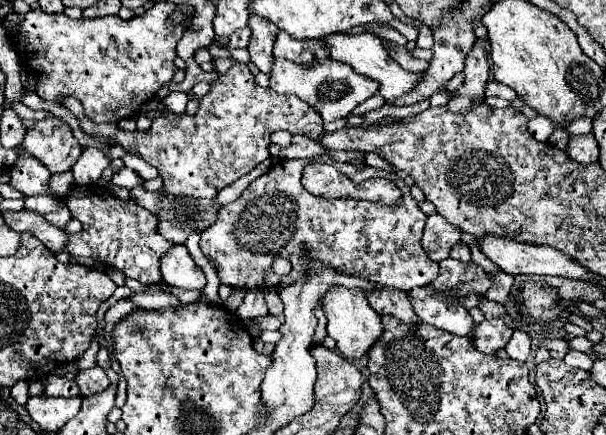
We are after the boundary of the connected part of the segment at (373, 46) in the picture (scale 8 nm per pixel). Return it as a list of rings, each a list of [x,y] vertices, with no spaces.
[[[363,32],[363,34],[335,34],[335,36],[325,36],[323,38],[325,42],[325,48],[329,50],[329,58],[331,60],[337,60],[337,62],[345,62],[349,64],[355,72],[371,78],[371,80],[377,80],[381,84],[379,88],[379,94],[385,98],[385,100],[393,100],[393,98],[399,98],[403,96],[405,92],[409,92],[411,88],[415,88],[415,84],[421,80],[423,74],[411,74],[407,70],[403,70],[399,64],[395,64],[395,60],[391,60],[389,52],[383,48],[381,44],[381,38],[377,38],[375,34],[369,34],[369,32]]]

